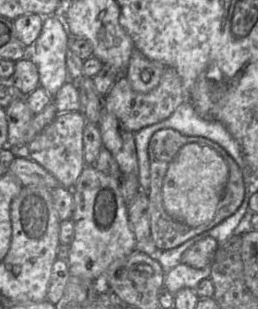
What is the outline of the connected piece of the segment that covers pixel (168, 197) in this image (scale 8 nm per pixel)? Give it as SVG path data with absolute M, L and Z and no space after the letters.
M197 142L183 145L169 163L163 180L162 192L165 211L174 220L192 228L209 223L213 220L228 181L228 161L221 154L226 151L224 149L221 150L216 142L213 142L212 145L214 145L217 150L209 145L199 144Z

